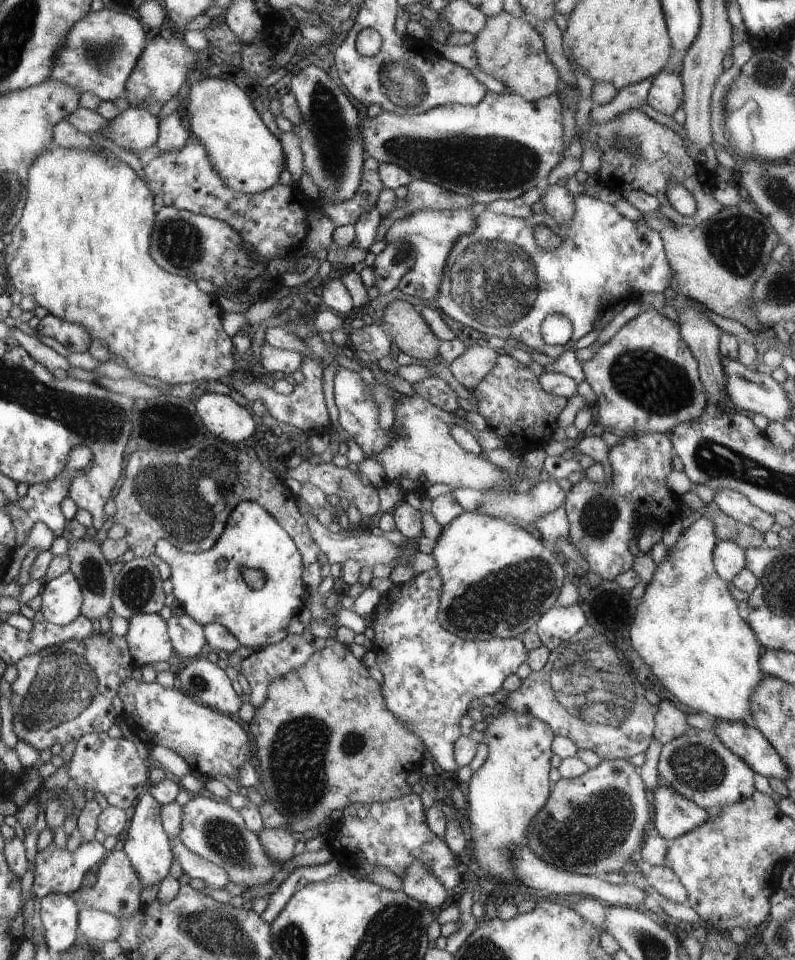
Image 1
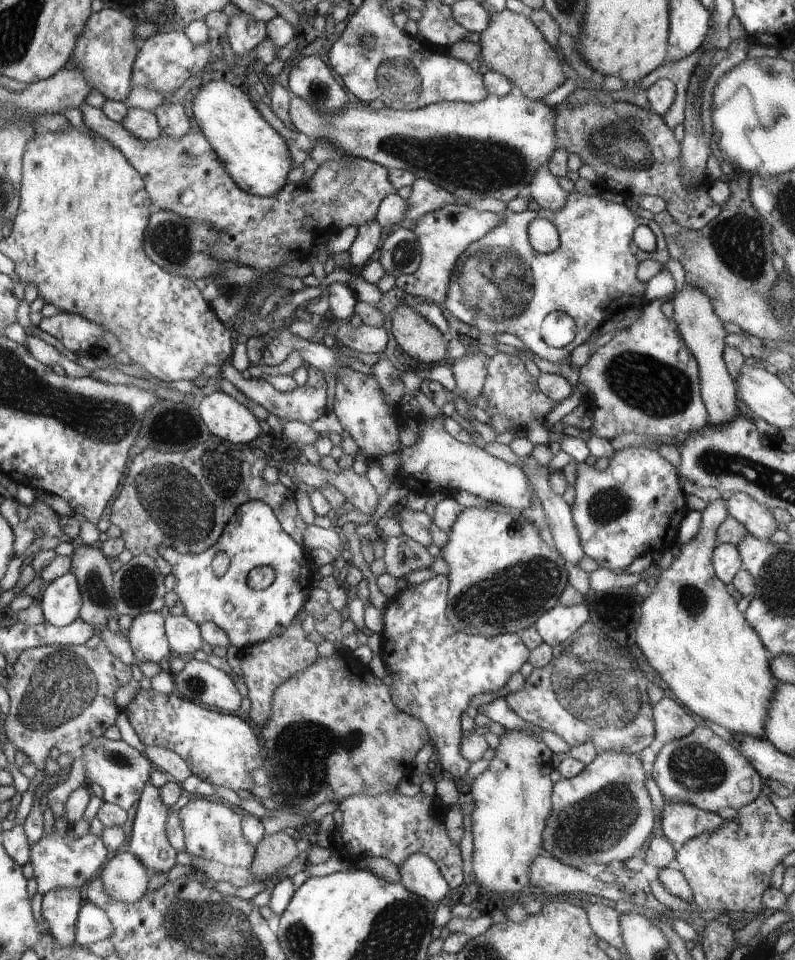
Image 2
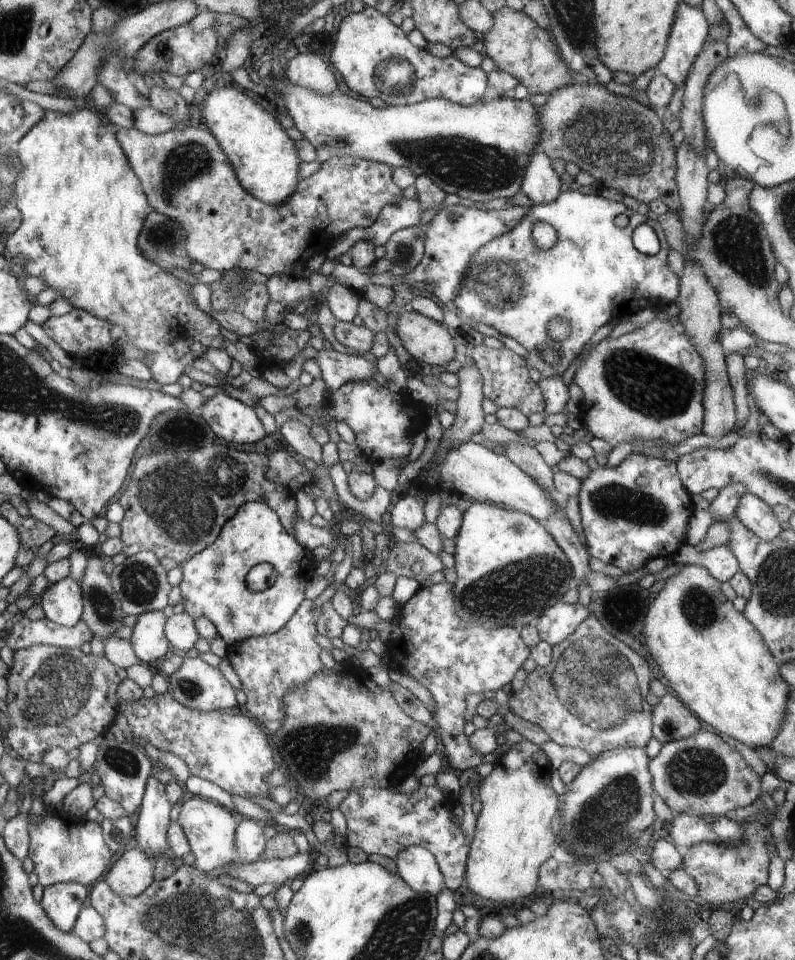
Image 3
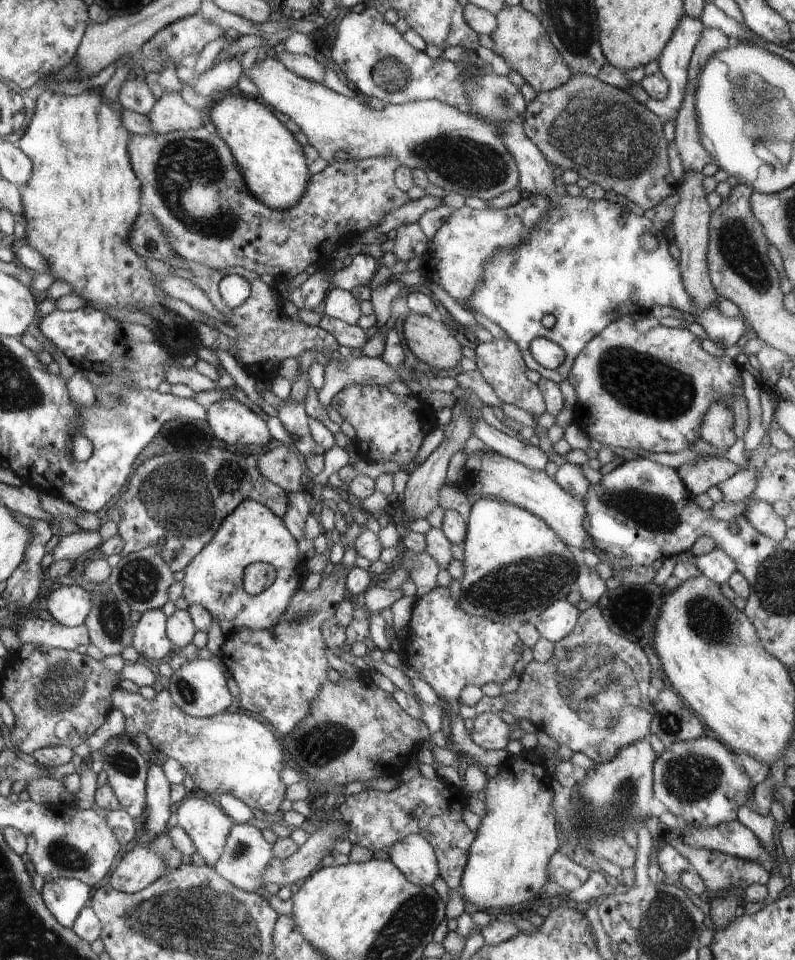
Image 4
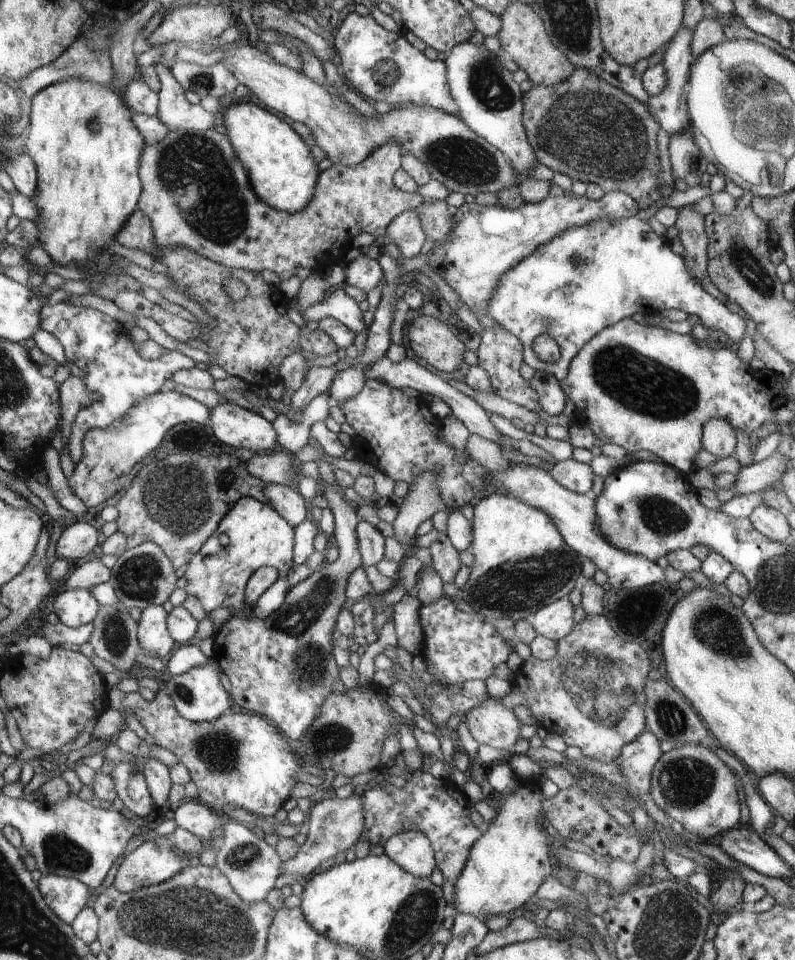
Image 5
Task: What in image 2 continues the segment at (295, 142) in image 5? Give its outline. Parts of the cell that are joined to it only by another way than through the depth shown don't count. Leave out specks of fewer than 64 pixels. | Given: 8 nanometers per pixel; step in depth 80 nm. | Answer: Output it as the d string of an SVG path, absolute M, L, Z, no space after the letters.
M218 70L206 74L191 111L201 132L209 138L214 152L225 162L230 177L241 189L254 196L268 198L286 188L290 152L285 138L260 116L250 98L236 85L230 84Z

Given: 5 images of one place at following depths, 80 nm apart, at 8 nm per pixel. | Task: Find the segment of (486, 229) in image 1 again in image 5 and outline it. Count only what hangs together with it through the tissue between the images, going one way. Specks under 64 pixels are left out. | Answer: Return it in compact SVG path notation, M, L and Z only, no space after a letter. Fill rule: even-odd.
M598 217L579 227L569 228L550 237L544 244L539 244L518 264L499 276L494 292L491 292L488 315L521 340L523 359L530 368L552 375L559 381L568 376L569 366L575 354L584 344L596 336L603 328L616 324L624 317L644 314L646 317L659 315L662 310L676 308L686 314L698 316L701 324L712 332L718 332L722 339L732 340L738 346L746 333L747 318L742 312L732 313L724 302L712 297L697 281L692 278L684 264L684 259L670 249L671 241L656 234L652 227L637 217L620 217L617 219ZM552 318L552 326L544 326L542 319ZM548 333L560 345L561 355L555 363L545 363L532 350L532 341L541 334Z

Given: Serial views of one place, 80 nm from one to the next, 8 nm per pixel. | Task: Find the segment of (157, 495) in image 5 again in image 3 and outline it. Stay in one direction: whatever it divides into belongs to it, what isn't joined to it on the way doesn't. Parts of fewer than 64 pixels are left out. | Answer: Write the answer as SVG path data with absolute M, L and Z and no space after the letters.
M224 443L208 444L204 448L186 454L170 454L170 460L168 454L164 452L152 452L142 456L134 464L134 472L130 474L130 484L116 501L125 512L124 520L119 523L122 529L122 552L128 556L150 550L160 560L164 570L169 572L210 547L210 544L218 539L226 522L233 519L238 508L251 501L268 504L273 508L286 531L294 537L297 501L289 488L284 488L266 478L266 464L268 464L267 454L238 452L225 446Z

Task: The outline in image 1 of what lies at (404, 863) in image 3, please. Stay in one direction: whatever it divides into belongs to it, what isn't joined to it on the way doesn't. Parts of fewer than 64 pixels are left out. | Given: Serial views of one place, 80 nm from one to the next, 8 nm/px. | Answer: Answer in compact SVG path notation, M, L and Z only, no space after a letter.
M412 861L407 868L407 877L402 882L402 891L410 898L439 911L452 901L447 888L434 879L429 869L420 861Z

